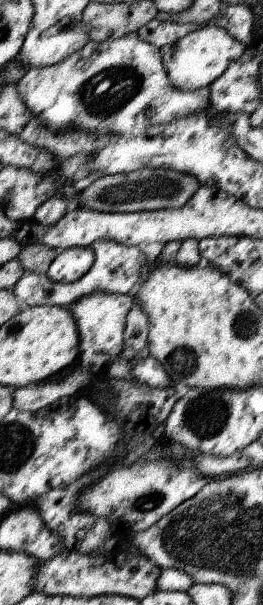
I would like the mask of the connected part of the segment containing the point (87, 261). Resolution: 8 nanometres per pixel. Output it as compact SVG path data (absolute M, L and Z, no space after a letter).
M90 247L69 248L58 251L47 276L55 283L73 284L85 276L93 264L94 255Z

